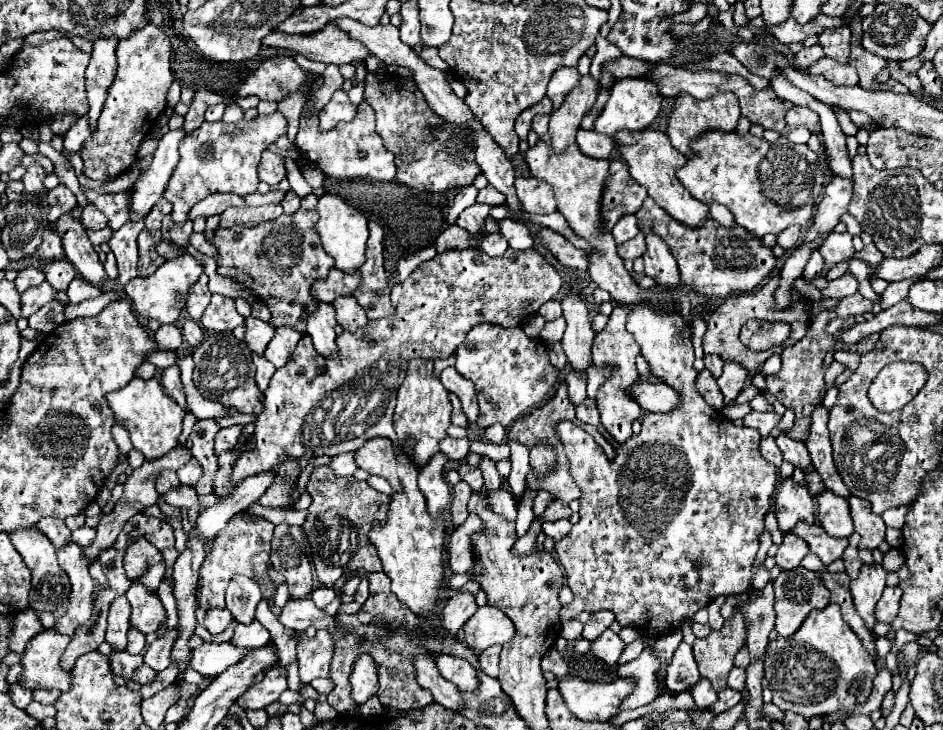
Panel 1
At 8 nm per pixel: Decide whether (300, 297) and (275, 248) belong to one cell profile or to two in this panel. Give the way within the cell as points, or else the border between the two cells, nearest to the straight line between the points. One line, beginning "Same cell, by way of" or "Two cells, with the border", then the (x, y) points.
Same cell, by way of (303, 288), (291, 281)

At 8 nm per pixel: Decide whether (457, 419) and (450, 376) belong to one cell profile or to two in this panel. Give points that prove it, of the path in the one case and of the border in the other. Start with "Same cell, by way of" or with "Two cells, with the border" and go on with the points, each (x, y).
Two cells, with the border (451, 394), (456, 395), (456, 397), (460, 399), (462, 409), (464, 410), (464, 415), (466, 415), (469, 424)

